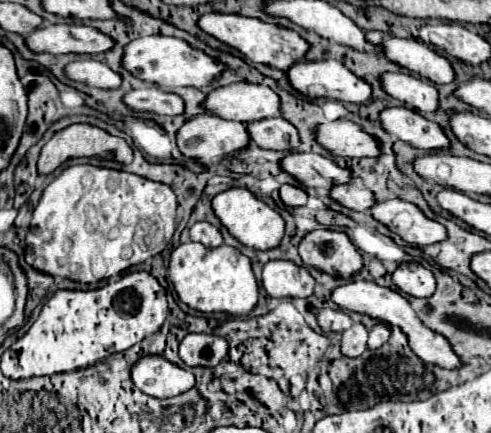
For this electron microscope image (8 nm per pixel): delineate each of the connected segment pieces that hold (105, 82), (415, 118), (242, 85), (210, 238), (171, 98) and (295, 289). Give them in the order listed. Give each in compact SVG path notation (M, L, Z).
M85 58L85 60L73 60L65 66L65 76L75 82L83 82L93 88L117 88L121 84L121 76L113 74L109 66L103 62Z
M403 106L383 108L379 114L379 120L387 134L415 148L421 148L421 150L447 150L449 148L449 140L443 134L441 126L435 122L429 122L427 118L423 118L411 108L403 108Z
M233 82L211 90L201 106L205 112L243 124L281 114L277 94L267 86L249 82Z
M209 222L193 224L191 230L189 230L189 236L191 236L193 242L201 242L207 248L217 248L217 246L223 244L221 232L213 224L209 224Z
M141 88L131 90L123 96L123 104L127 104L133 112L153 112L153 114L181 114L183 100L177 94L163 92L159 88Z
M289 260L267 262L261 280L271 298L307 298L315 288L315 280L307 268L299 268Z

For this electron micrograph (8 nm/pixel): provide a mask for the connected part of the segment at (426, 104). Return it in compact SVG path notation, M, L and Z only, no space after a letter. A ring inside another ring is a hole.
M385 72L385 74L381 74L379 80L381 80L383 90L391 98L395 98L419 112L437 110L437 104L439 104L437 88L433 84L429 84L421 78L415 78L411 74L403 74L403 72Z

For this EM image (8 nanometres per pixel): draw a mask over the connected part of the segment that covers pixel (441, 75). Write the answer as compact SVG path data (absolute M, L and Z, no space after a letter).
M367 30L365 40L369 44L381 46L383 58L387 58L389 62L407 68L433 84L447 84L455 78L451 64L423 42L397 38L389 32L379 30Z

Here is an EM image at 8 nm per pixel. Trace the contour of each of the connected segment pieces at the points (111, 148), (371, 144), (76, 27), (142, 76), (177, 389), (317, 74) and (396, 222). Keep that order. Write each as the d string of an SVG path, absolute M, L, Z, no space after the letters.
M71 124L61 132L55 132L53 138L43 146L39 162L37 162L37 170L39 174L51 174L55 172L63 162L71 160L71 158L83 158L83 156L95 156L95 158L113 158L119 164L129 164L133 160L133 150L131 146L117 136L107 134L101 128L89 126L89 124Z
M345 118L319 124L315 130L315 138L317 144L321 144L333 156L363 158L379 154L379 142L365 134L355 122Z
M41 24L25 38L25 46L35 54L99 54L113 42L99 30L81 24Z
M145 36L145 38L135 38L129 44L123 46L123 58L121 66L131 72L135 78L157 84L161 88L169 86L209 86L221 72L223 64L217 62L215 58L207 56L201 50L193 50L187 42L171 36Z
M141 358L133 366L133 384L153 398L171 398L179 396L195 386L195 376L189 370L165 362L165 358Z
M337 60L297 62L287 70L287 78L297 92L311 100L333 98L355 104L371 102L371 86Z
M405 200L375 202L369 208L371 216L401 236L407 244L427 246L445 240L445 226L429 220L415 204Z

